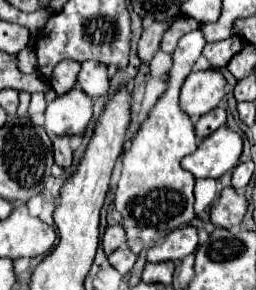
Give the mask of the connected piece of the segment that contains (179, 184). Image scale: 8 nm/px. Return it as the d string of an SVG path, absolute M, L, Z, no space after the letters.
M192 30L180 38L174 50L174 64L170 68L170 80L166 94L156 102L150 116L140 124L132 146L124 152L122 172L116 184L114 202L122 218L134 218L138 226L152 226L162 232L188 226L194 214L194 176L180 166L180 160L196 150L196 134L190 116L178 106L178 94L182 82L192 72L206 40L202 30Z

